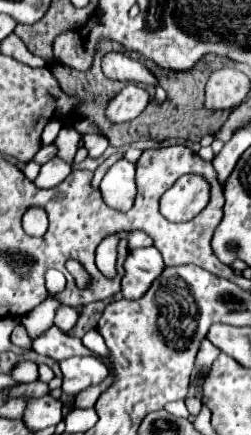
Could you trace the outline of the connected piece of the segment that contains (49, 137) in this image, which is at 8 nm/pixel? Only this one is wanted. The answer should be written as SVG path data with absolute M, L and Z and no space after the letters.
M49 121L40 137L42 146L53 144L62 126L59 121Z

